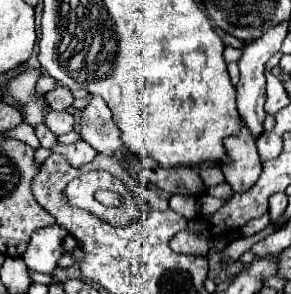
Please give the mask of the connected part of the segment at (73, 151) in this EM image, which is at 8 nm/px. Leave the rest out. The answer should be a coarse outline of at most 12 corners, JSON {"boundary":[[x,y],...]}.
{"boundary":[[86,141],[72,145],[54,145],[70,165],[90,163],[98,151]]}

